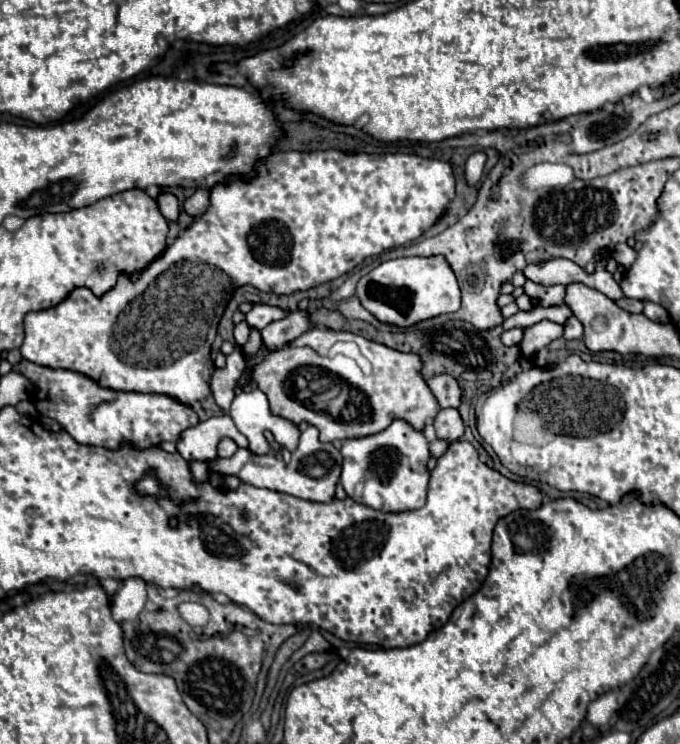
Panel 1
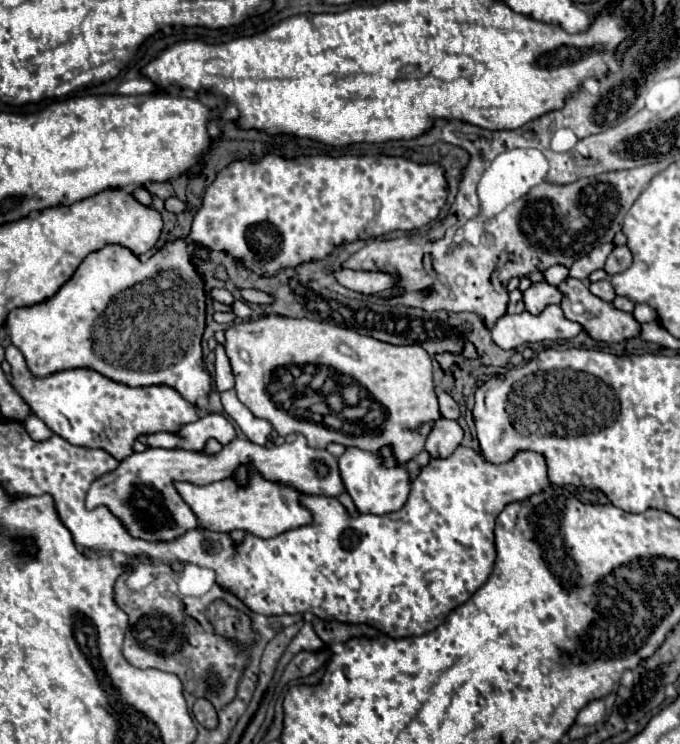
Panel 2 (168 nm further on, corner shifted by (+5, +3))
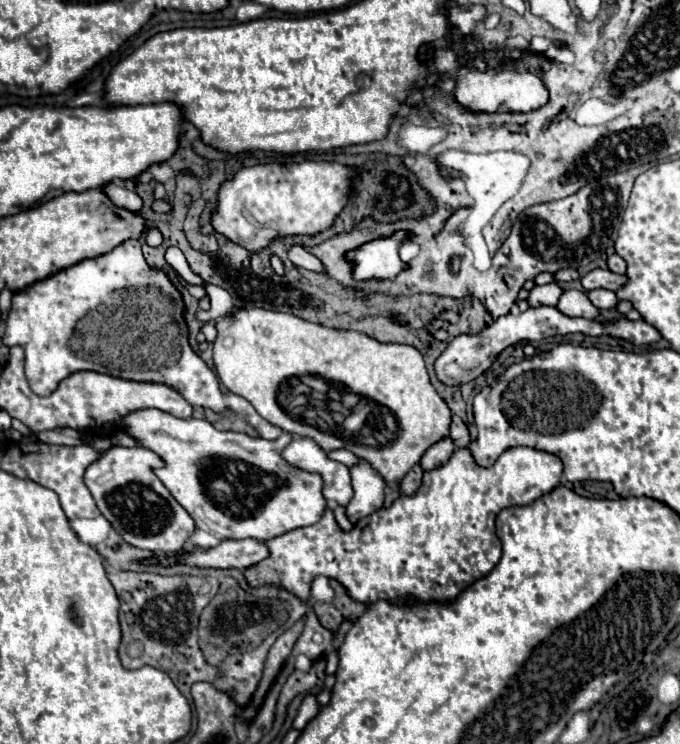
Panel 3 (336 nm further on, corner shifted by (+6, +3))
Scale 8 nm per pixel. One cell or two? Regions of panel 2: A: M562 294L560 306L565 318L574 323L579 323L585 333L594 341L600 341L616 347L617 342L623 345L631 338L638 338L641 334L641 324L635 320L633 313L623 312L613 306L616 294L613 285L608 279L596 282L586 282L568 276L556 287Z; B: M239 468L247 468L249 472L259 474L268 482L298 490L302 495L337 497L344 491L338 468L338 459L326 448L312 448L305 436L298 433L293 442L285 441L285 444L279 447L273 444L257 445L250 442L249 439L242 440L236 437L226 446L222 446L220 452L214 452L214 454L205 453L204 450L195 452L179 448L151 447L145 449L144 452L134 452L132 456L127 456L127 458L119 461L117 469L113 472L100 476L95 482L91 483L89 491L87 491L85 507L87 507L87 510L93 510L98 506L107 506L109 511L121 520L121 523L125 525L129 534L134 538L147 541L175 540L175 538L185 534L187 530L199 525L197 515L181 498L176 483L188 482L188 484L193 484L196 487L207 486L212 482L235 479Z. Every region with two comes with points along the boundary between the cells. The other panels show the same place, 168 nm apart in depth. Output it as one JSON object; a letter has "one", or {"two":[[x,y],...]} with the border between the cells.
{"A":{"two":[[589,282],[588,289],[591,292],[612,303]]},"B":"one"}

